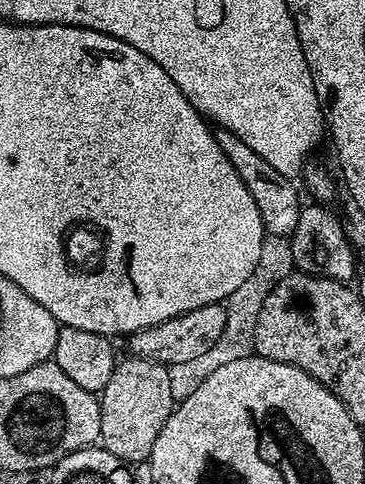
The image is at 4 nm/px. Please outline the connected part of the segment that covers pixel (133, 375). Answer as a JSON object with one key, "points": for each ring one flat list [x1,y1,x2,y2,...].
{"points":[[121,358,117,362,110,381,106,381,103,391,99,392,102,425,98,443,105,451,118,457,121,463,133,465,132,463,140,463,143,459,144,462,151,460,154,440,157,439,158,433,162,433,162,425,166,425,166,421,170,417,174,398,172,399,172,379,168,376,170,371,165,364,154,363,149,359,127,358]]}

